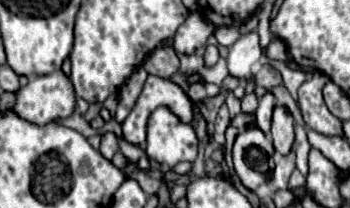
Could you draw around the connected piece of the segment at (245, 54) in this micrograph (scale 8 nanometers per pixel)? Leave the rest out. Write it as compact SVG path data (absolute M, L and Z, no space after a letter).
M248 32L244 36L240 36L228 52L228 70L232 76L238 78L246 78L252 72L252 66L260 60L262 56L262 48L260 48L260 38L258 32Z

